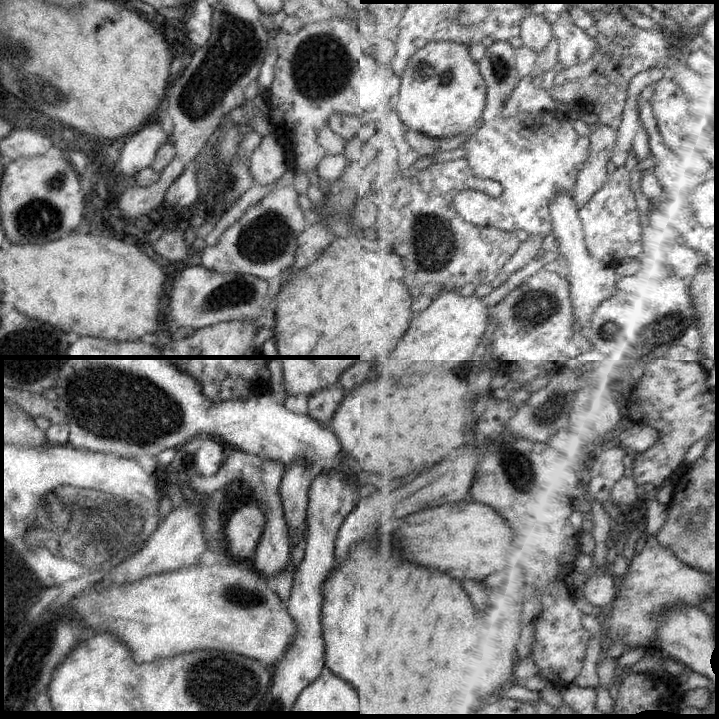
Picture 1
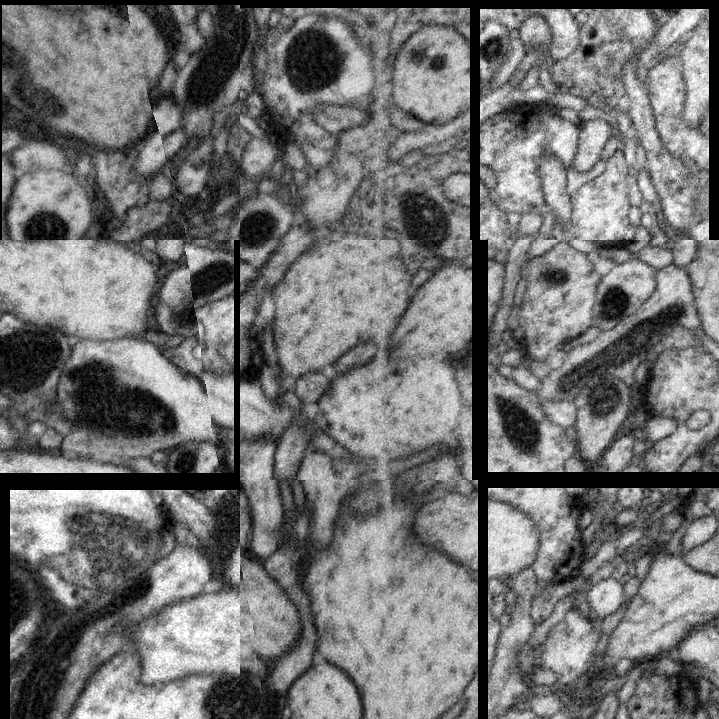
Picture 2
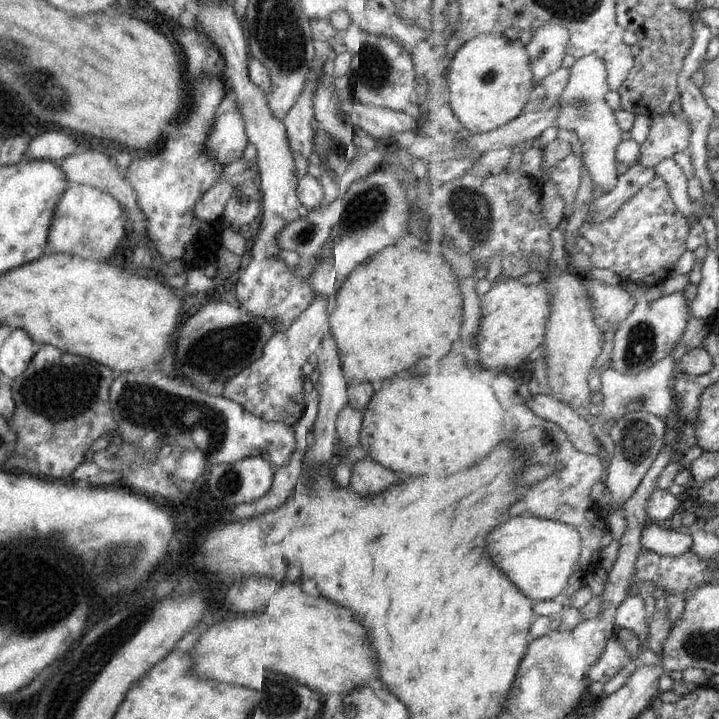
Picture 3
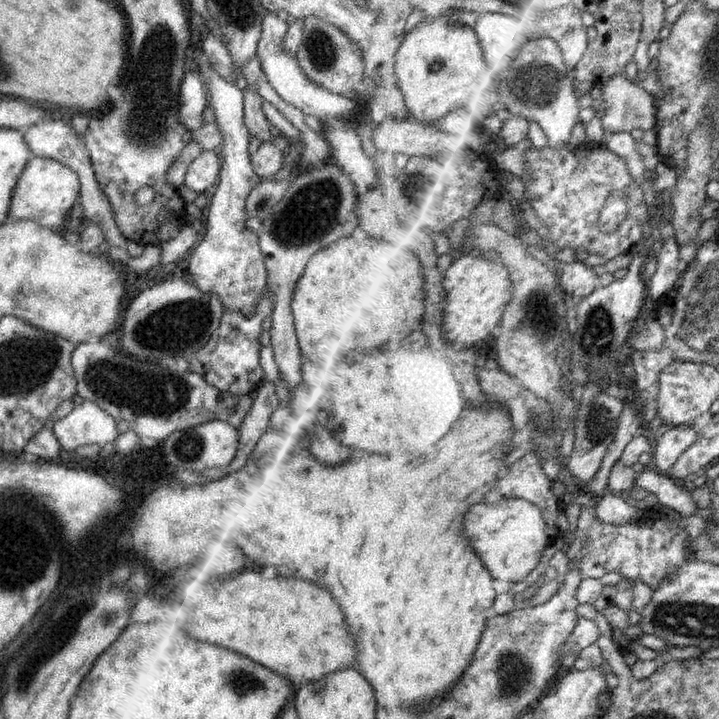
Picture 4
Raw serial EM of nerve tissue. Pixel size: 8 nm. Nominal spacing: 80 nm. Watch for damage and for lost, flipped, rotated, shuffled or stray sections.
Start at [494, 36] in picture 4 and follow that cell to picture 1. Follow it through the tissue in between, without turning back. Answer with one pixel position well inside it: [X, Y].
[534, 156]

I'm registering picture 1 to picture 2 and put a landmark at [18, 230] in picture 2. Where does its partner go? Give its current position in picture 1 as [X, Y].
[12, 215]

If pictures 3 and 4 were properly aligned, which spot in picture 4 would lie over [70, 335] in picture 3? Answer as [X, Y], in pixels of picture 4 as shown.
[28, 308]

